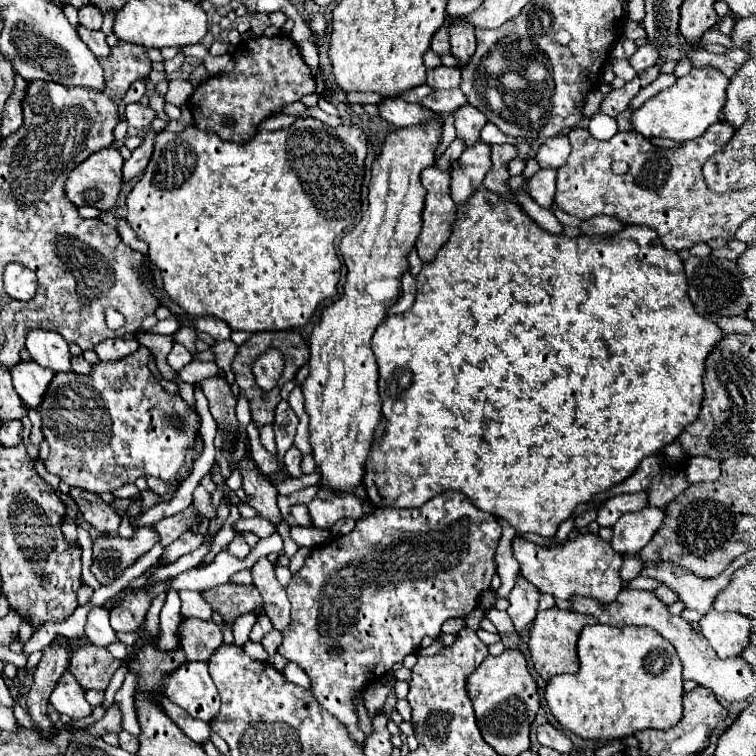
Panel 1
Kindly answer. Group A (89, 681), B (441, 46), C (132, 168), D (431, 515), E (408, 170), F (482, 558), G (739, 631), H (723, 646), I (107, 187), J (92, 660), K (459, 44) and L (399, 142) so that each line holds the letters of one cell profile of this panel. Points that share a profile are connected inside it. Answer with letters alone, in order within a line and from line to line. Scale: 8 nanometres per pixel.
A J
B
C
D F
E L
G H
I
K

